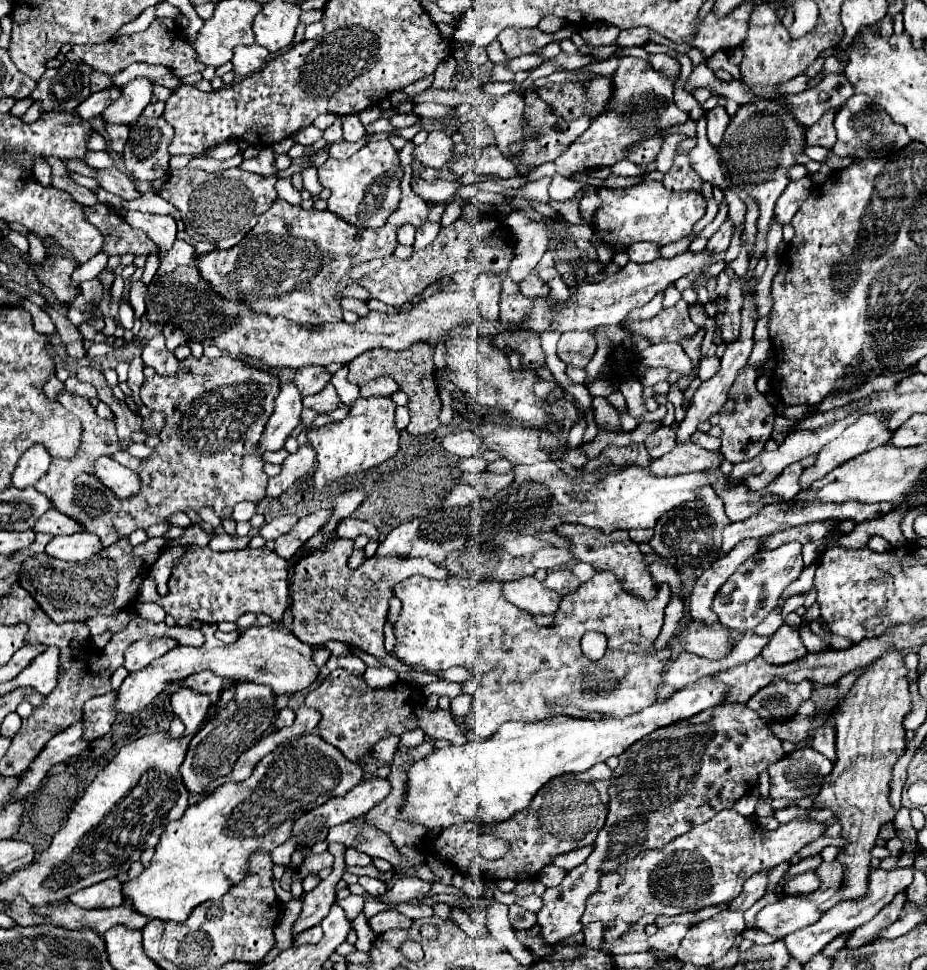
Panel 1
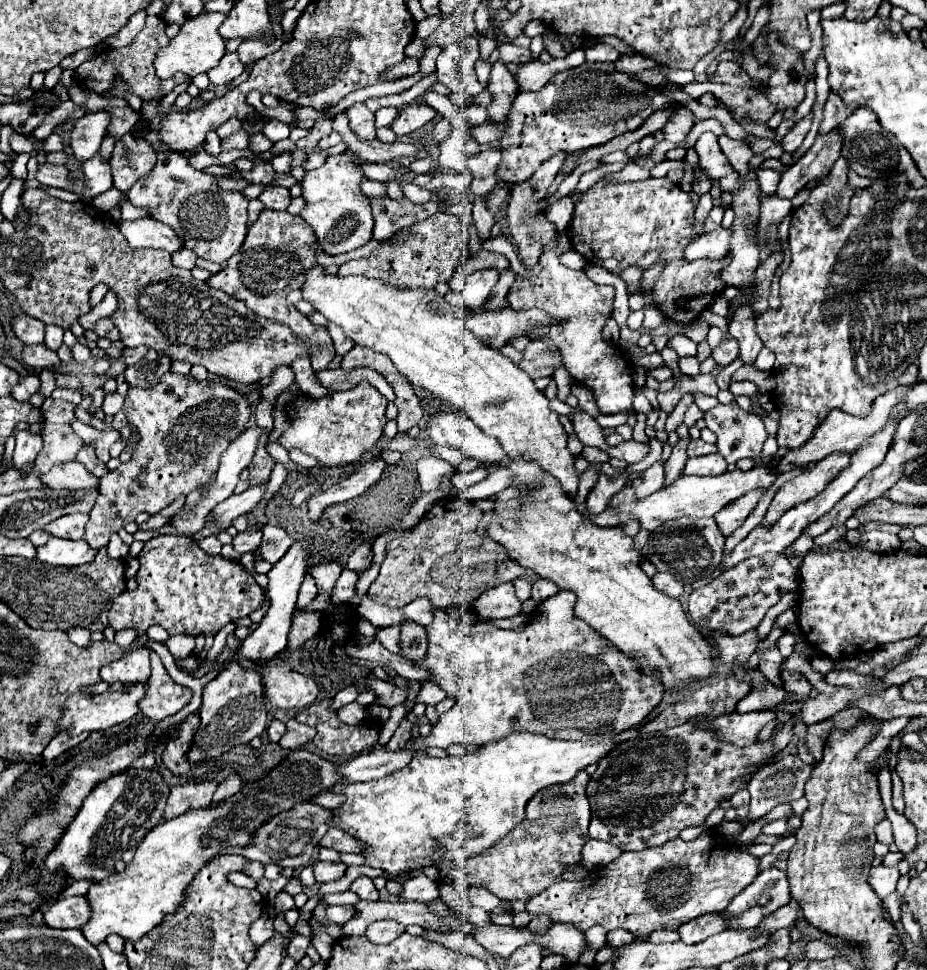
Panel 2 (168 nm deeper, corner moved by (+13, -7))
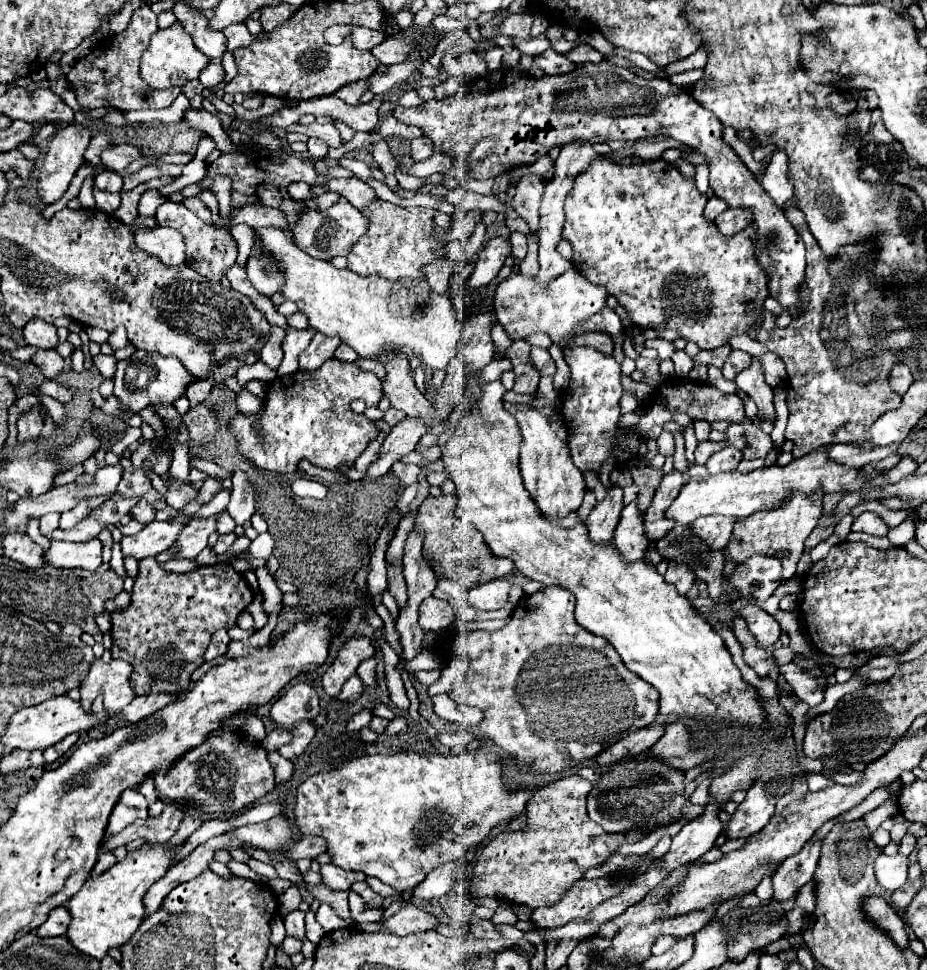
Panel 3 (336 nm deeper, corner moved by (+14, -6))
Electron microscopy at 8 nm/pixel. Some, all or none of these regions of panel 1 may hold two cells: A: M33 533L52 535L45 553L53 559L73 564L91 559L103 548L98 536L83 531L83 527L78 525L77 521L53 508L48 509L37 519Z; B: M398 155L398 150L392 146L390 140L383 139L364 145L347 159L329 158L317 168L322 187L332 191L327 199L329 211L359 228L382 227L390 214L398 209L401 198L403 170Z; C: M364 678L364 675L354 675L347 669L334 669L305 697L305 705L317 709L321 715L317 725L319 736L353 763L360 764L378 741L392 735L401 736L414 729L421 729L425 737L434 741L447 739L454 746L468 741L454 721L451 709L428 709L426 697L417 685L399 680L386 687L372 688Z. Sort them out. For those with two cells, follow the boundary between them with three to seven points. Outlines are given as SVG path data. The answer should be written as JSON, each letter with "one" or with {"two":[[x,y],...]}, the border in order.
{"A":{"two":[[82,531],[67,534],[52,536]]},"B":"one","C":"one"}

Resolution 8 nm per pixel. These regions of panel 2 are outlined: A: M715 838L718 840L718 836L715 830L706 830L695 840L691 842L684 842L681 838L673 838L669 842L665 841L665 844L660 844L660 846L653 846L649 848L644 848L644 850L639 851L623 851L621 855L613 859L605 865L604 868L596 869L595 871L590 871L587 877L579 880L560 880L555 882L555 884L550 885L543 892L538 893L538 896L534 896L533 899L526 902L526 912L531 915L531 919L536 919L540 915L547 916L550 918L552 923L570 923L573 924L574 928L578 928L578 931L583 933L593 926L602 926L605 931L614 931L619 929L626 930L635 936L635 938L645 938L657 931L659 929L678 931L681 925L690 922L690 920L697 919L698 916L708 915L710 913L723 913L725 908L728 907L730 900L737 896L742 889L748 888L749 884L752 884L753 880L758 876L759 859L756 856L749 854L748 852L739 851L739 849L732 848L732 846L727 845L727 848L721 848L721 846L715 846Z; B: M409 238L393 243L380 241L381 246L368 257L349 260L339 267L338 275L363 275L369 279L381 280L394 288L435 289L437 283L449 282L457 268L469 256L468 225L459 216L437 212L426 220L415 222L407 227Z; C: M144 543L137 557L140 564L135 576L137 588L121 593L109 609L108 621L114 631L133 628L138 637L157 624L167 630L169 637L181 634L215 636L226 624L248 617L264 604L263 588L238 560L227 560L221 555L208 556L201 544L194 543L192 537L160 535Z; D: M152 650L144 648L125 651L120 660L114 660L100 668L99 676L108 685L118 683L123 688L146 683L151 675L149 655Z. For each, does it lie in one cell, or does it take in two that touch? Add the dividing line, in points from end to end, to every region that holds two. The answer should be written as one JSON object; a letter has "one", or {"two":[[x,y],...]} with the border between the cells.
{"A":"one","B":"one","C":"one","D":"one"}

